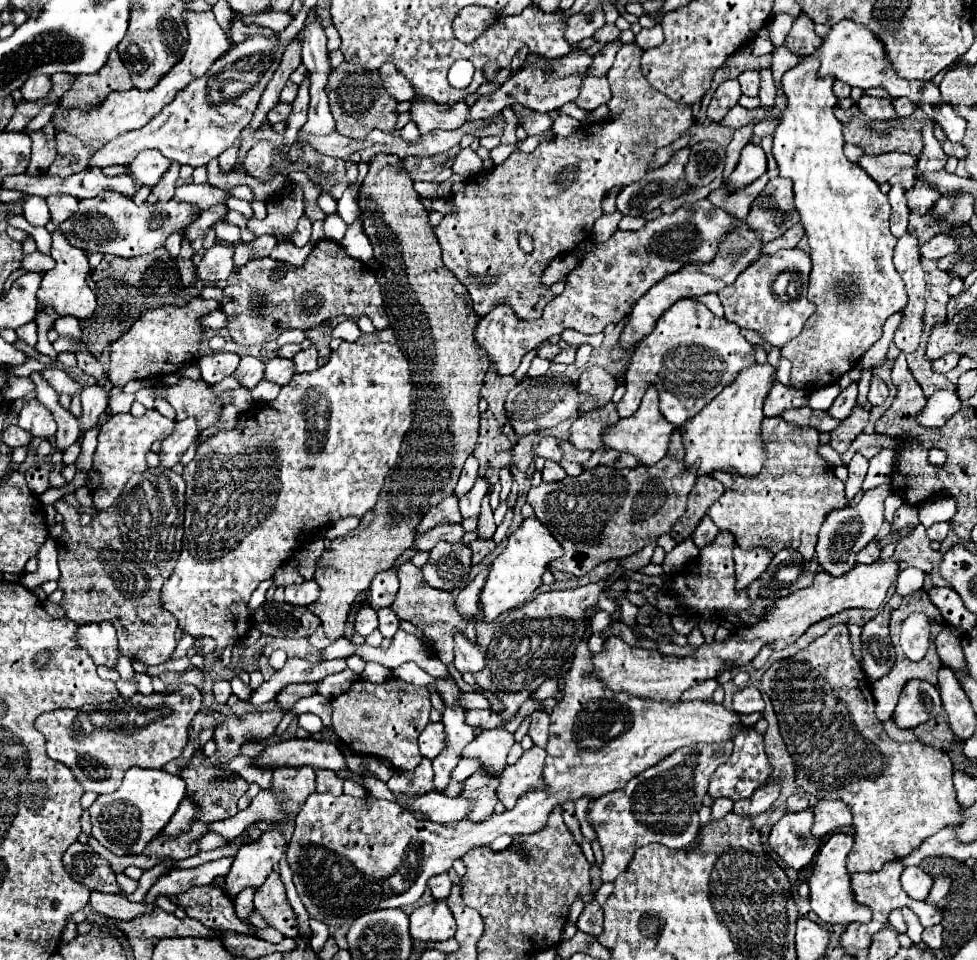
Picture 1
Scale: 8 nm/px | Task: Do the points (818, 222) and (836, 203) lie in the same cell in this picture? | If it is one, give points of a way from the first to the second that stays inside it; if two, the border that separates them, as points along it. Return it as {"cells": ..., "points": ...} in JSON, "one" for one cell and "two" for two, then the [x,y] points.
{"cells":"one","points":[[831,216]]}

